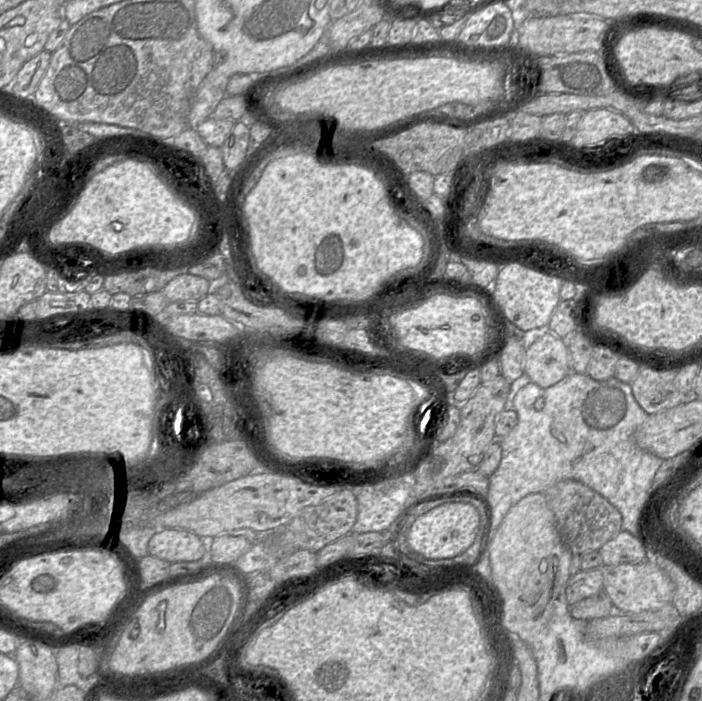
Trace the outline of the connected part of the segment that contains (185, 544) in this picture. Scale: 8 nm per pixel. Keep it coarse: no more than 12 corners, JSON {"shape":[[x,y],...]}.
{"shape":[[163,528],[148,554],[170,563],[204,555],[201,539],[183,528]]}

